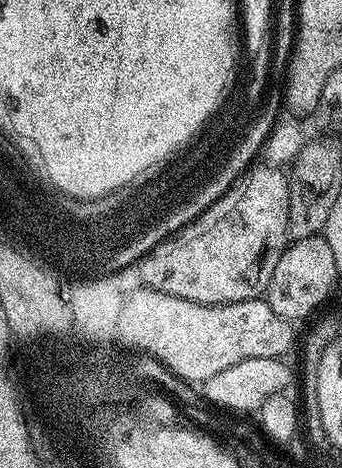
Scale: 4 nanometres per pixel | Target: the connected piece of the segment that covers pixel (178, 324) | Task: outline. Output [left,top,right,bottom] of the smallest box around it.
[122,293,294,383]

